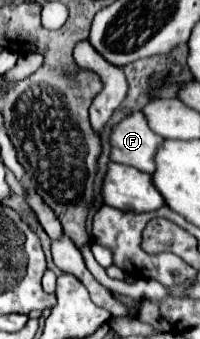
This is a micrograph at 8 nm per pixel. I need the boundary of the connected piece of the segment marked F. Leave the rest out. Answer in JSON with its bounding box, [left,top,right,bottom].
[110,111,164,173]

